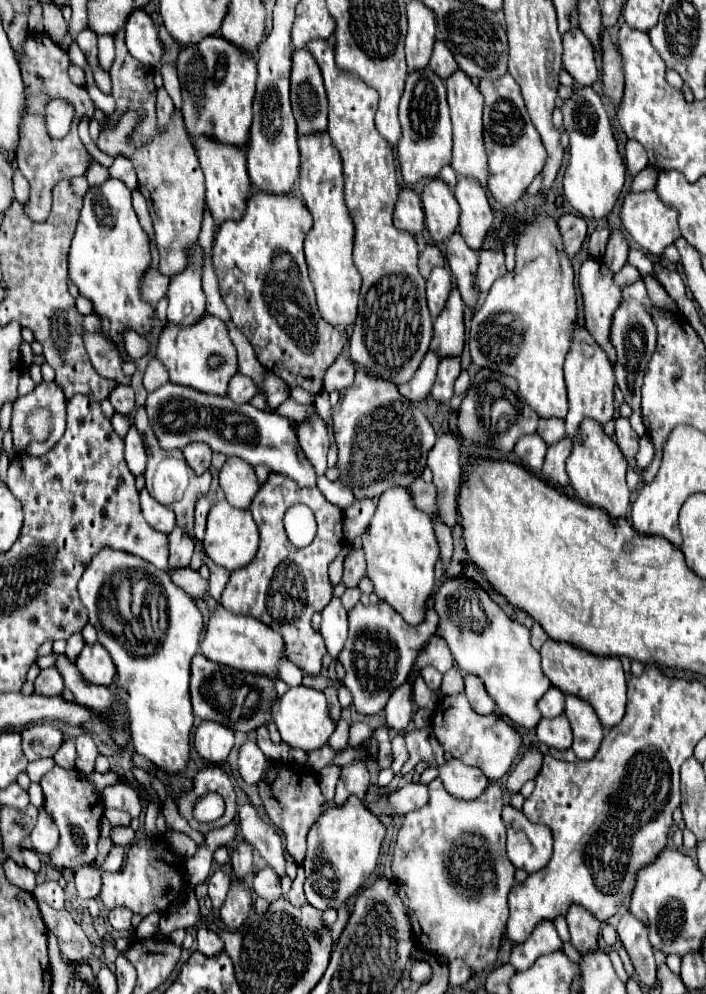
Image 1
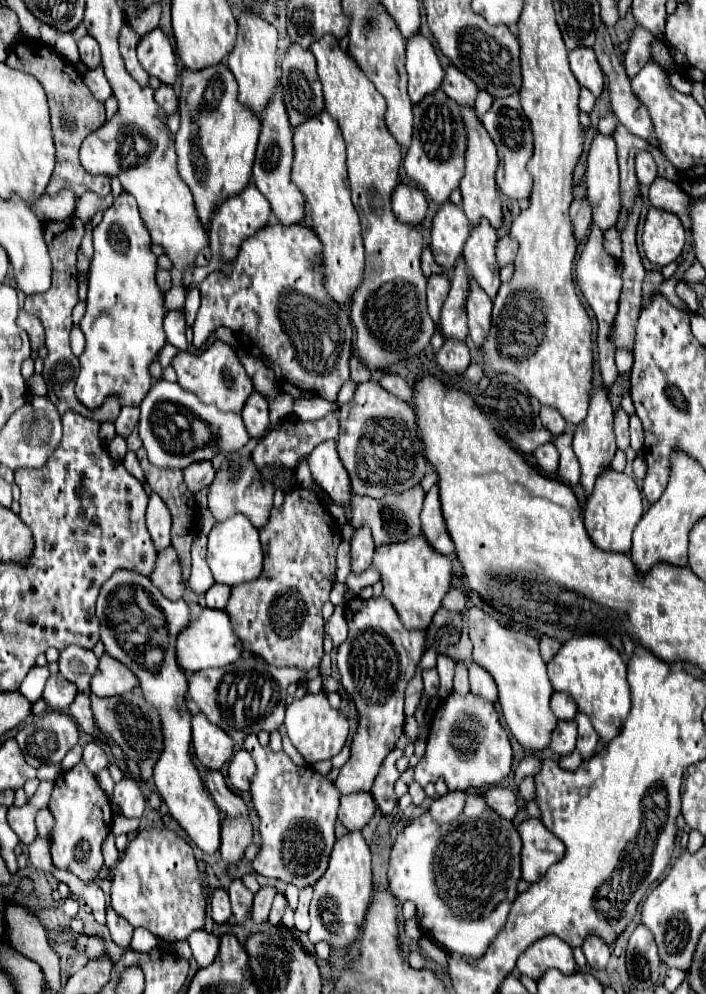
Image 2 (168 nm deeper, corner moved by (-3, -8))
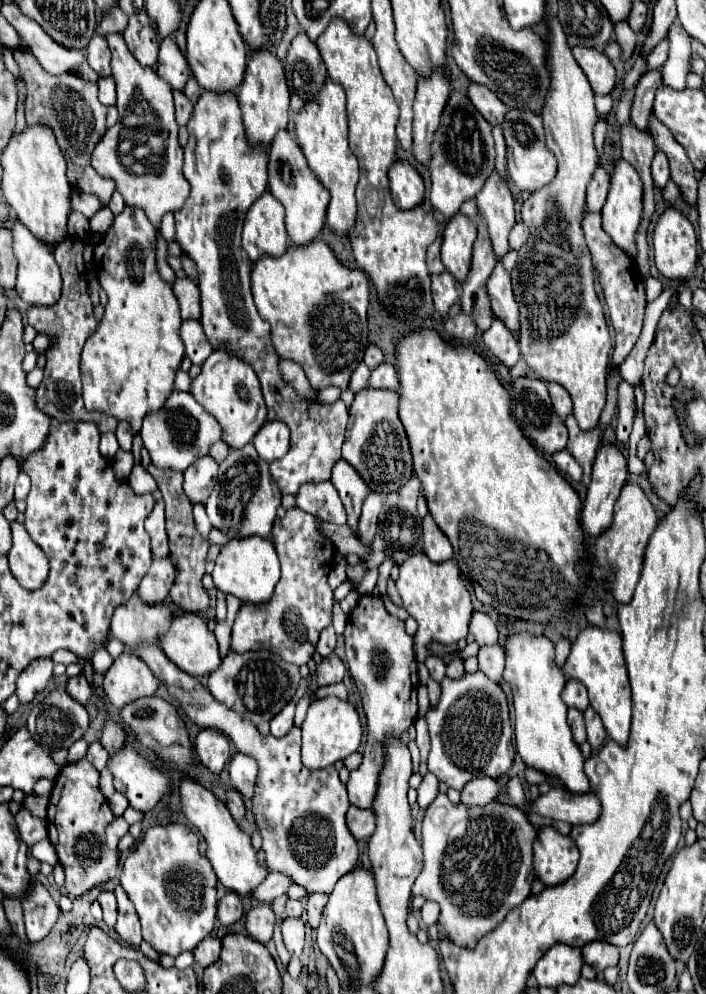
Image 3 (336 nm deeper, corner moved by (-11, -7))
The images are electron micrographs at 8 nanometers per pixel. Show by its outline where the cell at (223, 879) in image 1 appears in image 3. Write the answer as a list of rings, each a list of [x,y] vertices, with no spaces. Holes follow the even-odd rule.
[[[228,891],[220,903],[218,903],[218,919],[222,925],[232,925],[236,921],[240,921],[244,909],[242,909],[242,903],[240,903],[240,897],[232,891]]]

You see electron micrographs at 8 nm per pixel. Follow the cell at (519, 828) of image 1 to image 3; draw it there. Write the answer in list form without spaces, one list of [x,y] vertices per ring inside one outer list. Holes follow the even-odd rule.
[[[542,827],[534,841],[534,871],[544,885],[564,883],[578,865],[578,849],[570,837]]]

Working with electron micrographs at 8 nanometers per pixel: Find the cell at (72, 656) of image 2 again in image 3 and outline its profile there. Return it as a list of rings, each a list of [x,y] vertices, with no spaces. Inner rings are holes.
[[[100,647],[100,649],[94,653],[94,657],[92,657],[92,667],[94,667],[98,673],[104,673],[104,671],[110,667],[110,663],[112,663],[112,657],[108,655],[106,647]]]

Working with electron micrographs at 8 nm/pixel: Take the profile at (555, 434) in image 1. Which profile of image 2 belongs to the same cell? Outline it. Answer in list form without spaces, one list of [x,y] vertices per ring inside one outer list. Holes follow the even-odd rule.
[[[542,408],[540,410],[540,420],[544,422],[544,426],[552,432],[552,436],[560,436],[564,430],[566,430],[566,422],[564,418],[558,414],[558,410],[552,410],[552,408]]]

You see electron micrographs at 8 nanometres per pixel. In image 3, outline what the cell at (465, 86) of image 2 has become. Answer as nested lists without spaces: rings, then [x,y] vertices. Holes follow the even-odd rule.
[[[470,83],[468,97],[470,97],[472,105],[484,115],[484,119],[488,119],[494,125],[500,125],[500,121],[504,121],[506,105],[490,89],[484,89],[484,85]]]

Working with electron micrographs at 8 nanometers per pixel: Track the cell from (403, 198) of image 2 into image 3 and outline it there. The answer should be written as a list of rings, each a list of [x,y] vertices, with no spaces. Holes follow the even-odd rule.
[[[396,161],[388,171],[390,191],[400,209],[414,209],[424,201],[424,179],[406,161]]]

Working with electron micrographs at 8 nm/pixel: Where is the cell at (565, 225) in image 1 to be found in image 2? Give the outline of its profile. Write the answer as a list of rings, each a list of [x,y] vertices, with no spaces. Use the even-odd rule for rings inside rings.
[[[580,196],[572,202],[570,206],[570,216],[572,216],[572,222],[574,222],[574,232],[576,232],[576,238],[584,238],[590,224],[592,224],[592,208],[590,208],[590,202],[586,196]]]

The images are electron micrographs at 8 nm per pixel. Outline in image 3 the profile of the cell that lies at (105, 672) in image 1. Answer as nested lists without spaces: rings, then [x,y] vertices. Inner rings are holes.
[[[124,651],[114,659],[112,667],[104,675],[104,693],[114,709],[124,707],[128,701],[150,697],[158,689],[158,681],[140,657]]]

